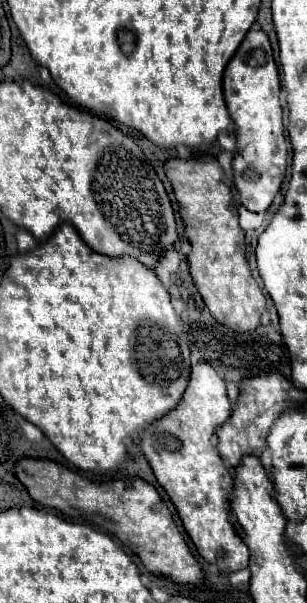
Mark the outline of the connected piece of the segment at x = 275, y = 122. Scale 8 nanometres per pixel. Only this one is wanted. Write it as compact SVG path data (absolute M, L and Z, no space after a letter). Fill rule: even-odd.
M248 31L242 45L234 53L232 61L224 71L224 99L230 111L230 117L236 125L236 143L238 153L234 155L234 185L240 193L240 203L252 213L264 213L274 195L280 191L280 185L286 177L288 165L288 149L284 139L284 125L282 125L282 107L280 107L280 75L274 63L272 47L268 35L264 31ZM254 143L258 151L258 161L246 163L242 157L242 149Z

